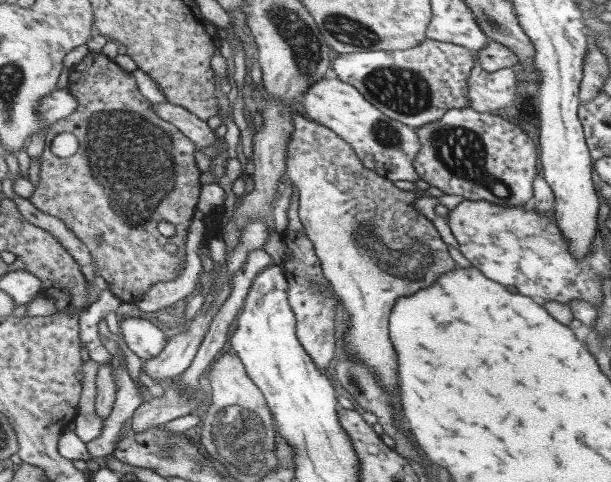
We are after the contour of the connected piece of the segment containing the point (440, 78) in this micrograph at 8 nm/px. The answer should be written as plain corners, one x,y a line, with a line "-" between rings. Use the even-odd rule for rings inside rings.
427,38
408,50
339,54
333,61
331,74
353,84
390,118
418,128
439,121
449,110
468,107
466,78
472,68
473,54
467,47

